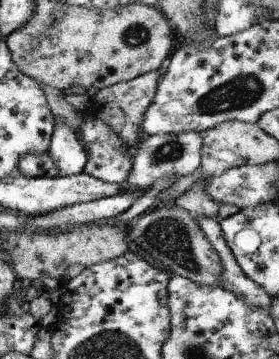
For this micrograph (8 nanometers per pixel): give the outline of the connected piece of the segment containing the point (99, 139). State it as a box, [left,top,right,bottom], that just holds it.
[82,117,133,183]

